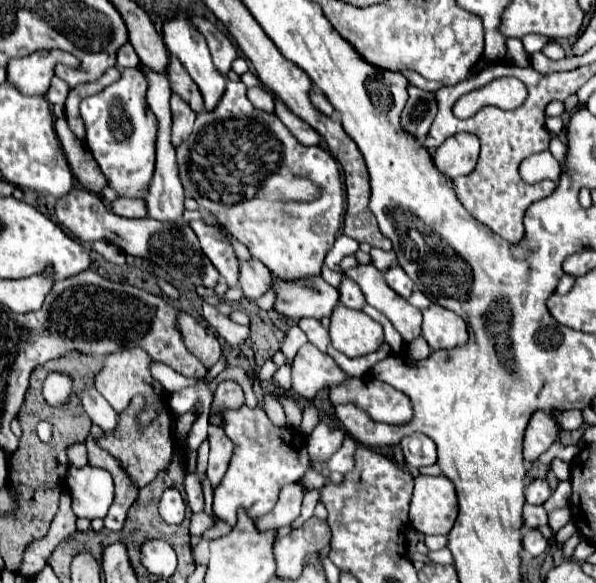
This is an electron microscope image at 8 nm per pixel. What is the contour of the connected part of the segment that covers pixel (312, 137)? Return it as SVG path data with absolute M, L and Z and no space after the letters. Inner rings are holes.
M274 96L274 106L276 106L276 116L290 128L290 132L298 138L300 144L312 146L312 144L320 144L320 142L322 142L322 136L320 136L318 132L314 132L312 126L304 124L296 114L292 114L292 112L284 106L284 102L278 100L276 96Z

